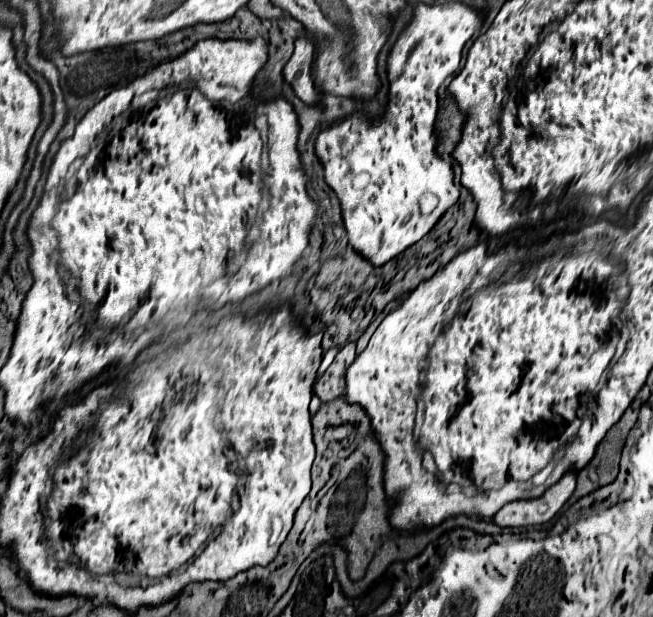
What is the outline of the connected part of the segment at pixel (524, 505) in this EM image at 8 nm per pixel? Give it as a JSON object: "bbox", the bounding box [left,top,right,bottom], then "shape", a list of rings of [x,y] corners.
{"bbox":[494,472,576,526],"shape":[[[568,472],[560,482],[550,486],[544,496],[536,500],[518,500],[506,504],[496,516],[494,522],[498,526],[532,526],[532,524],[544,524],[552,520],[566,500],[572,496],[576,488],[576,472]]]}

